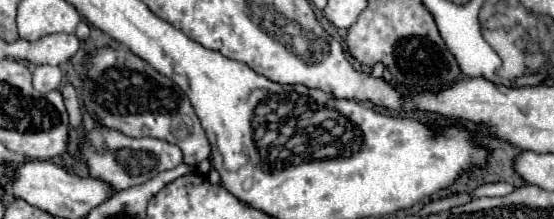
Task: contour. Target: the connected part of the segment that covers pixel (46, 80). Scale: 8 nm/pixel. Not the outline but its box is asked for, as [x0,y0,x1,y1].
[33,65,63,93]

